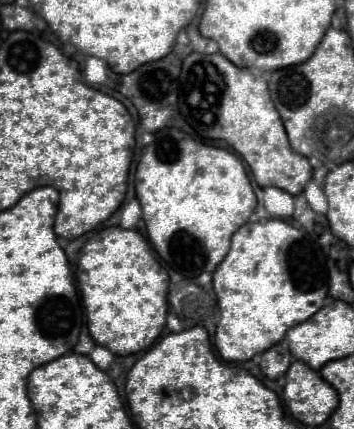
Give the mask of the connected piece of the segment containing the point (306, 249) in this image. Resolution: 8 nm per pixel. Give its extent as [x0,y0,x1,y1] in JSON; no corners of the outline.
[212,220,327,362]

